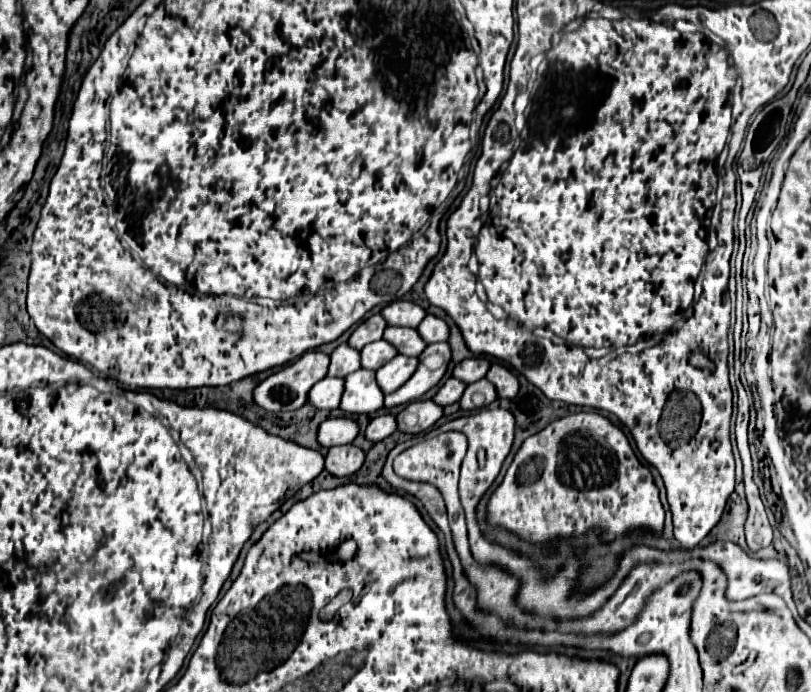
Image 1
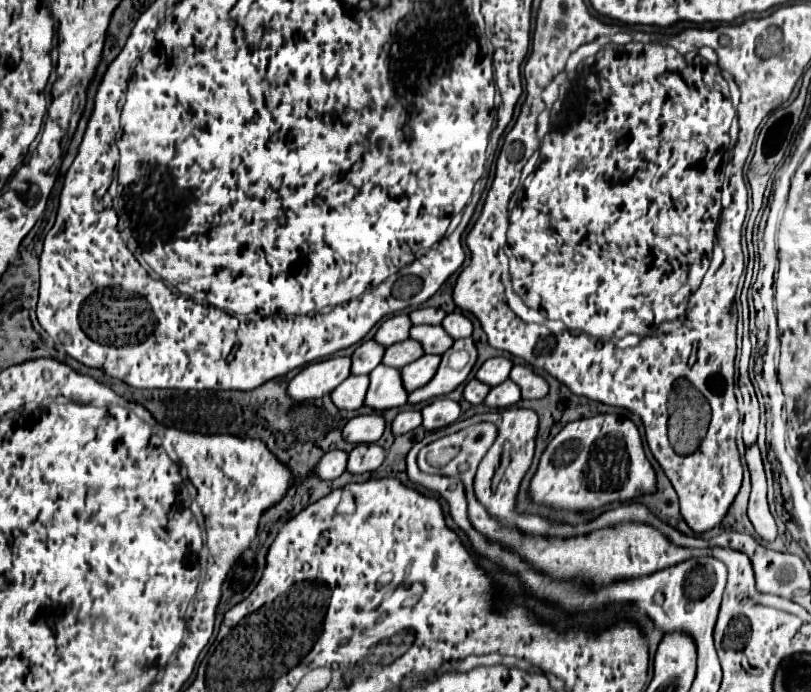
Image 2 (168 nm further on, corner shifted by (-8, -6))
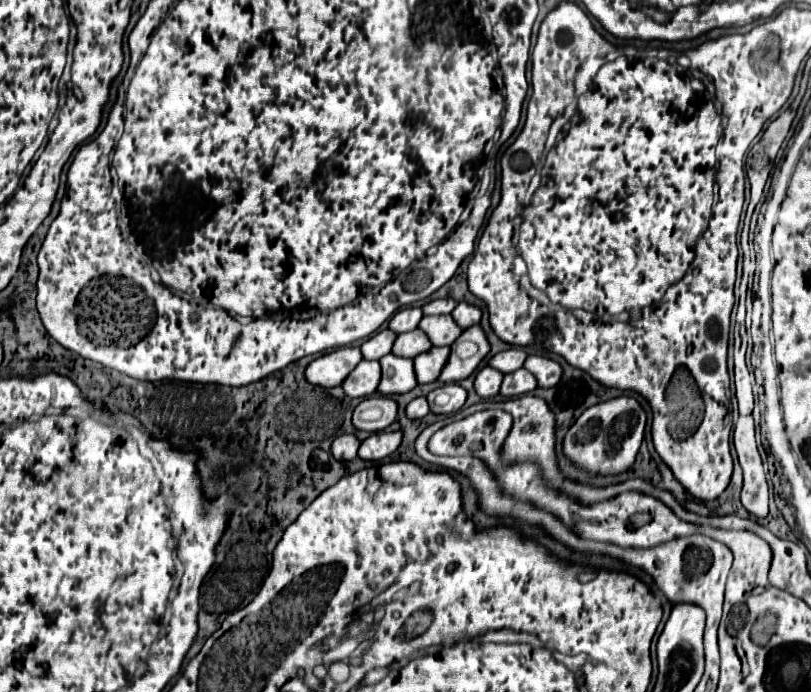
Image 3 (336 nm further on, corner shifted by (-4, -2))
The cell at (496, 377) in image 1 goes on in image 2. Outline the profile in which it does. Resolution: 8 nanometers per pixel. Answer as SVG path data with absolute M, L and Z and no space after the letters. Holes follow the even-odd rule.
M514 366L510 378L522 388L522 398L542 398L548 394L548 382L528 366Z

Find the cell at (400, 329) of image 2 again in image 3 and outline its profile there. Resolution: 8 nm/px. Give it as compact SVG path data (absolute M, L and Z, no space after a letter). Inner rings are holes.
M416 306L416 308L404 308L400 312L396 312L390 322L388 322L388 328L396 334L402 334L402 332L410 332L418 326L418 320L422 320L422 310Z

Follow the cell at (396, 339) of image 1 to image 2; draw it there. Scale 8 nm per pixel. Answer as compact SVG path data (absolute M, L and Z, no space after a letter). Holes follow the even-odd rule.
M428 324L414 326L410 338L418 340L424 346L426 354L444 354L454 344L454 340L446 334L442 326L428 326Z

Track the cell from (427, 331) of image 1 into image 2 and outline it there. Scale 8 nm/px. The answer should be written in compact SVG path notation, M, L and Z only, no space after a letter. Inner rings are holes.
M452 312L452 314L448 314L448 316L444 318L442 326L444 326L444 330L446 330L454 340L472 336L472 328L474 328L474 326L472 326L472 320L470 320L468 316L460 314L460 312Z

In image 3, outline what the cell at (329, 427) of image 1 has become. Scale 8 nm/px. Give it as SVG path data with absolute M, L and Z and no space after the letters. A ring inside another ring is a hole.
M372 396L372 398L364 398L354 408L352 424L356 430L382 432L396 420L396 414L398 414L398 406L394 400L384 396Z

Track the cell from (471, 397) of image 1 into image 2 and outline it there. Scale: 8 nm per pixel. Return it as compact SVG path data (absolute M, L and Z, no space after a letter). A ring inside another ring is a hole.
M508 378L506 382L502 382L490 390L484 404L492 406L492 408L508 408L508 406L514 406L516 402L520 402L520 398L522 398L522 392L520 392L518 384L514 384Z

